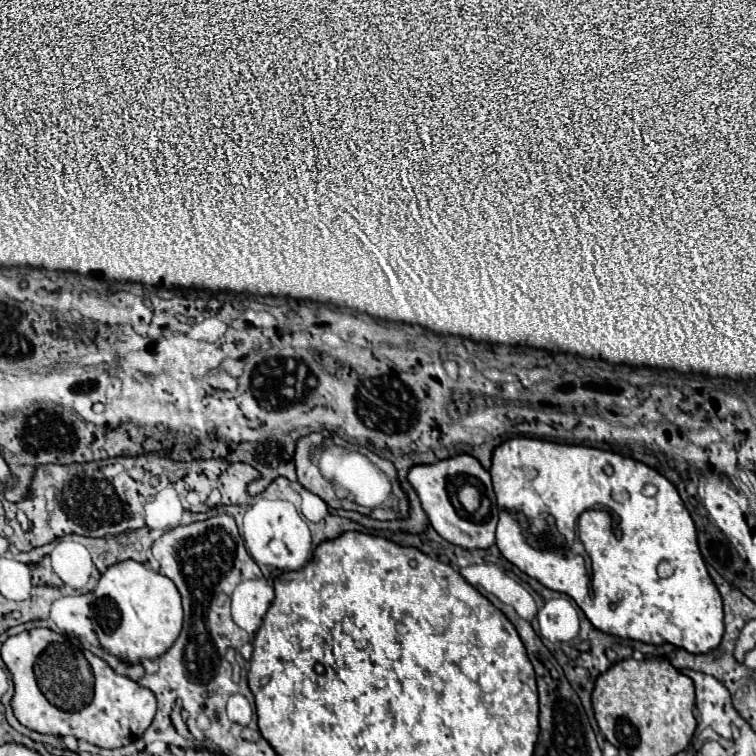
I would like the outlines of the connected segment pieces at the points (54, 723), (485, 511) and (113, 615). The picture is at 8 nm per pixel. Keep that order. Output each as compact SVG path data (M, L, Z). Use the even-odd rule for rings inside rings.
M38 627L12 635L2 645L2 659L12 673L16 687L12 709L18 721L40 733L74 735L76 739L84 739L106 749L124 747L138 739L150 727L156 715L154 693L150 689L144 689L140 683L118 675L94 653L88 653L88 665L92 665L92 677L96 677L96 685L92 685L92 701L88 701L84 709L76 709L76 713L64 713L64 709L56 709L56 705L48 705L48 697L44 697L44 693L40 693L40 685L36 685L36 661L40 661L40 653L44 653L48 645L56 645L56 641L60 641L60 637L56 637L54 631L48 633L48 629Z
M456 455L450 459L436 461L434 465L414 465L408 471L408 481L420 497L422 509L428 515L430 525L446 541L460 545L464 549L488 549L494 545L494 531L498 523L498 507L492 491L490 473L472 455ZM462 485L474 485L480 493L480 507L468 513L458 501L458 489Z
M124 559L110 565L102 573L92 597L90 619L100 645L124 661L138 663L144 657L160 657L172 647L182 629L182 603L174 581L148 569L144 563Z

